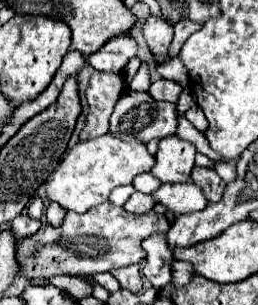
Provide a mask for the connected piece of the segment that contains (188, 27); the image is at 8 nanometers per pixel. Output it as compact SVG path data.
M188 19L178 21L174 25L174 39L172 39L172 45L170 45L170 57L176 57L180 53L180 49L182 49L182 45L184 45L184 41L192 33L196 33L200 27L202 27L202 23L196 23L196 21L188 21Z

